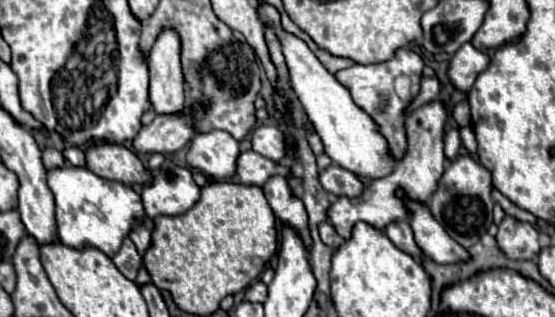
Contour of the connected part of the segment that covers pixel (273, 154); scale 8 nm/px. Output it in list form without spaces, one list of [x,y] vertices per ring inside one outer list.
[[[276,125],[256,127],[252,131],[252,147],[254,147],[256,153],[260,153],[260,155],[264,155],[272,161],[280,161],[288,153],[286,137]]]

